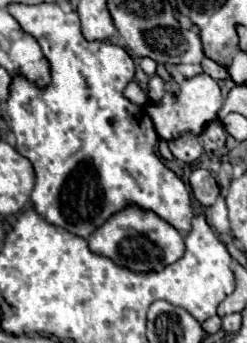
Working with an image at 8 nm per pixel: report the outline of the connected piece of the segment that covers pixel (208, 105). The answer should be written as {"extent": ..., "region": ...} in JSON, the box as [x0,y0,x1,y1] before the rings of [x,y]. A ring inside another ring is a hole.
{"extent":[146,73,224,141],"region":[[[200,73],[194,75],[192,79],[182,81],[182,85],[176,91],[166,91],[158,103],[150,103],[146,107],[146,113],[152,117],[158,137],[164,141],[174,141],[186,133],[200,135],[210,121],[218,119],[218,111],[222,109],[222,103],[224,97],[218,83],[210,75]]]}

